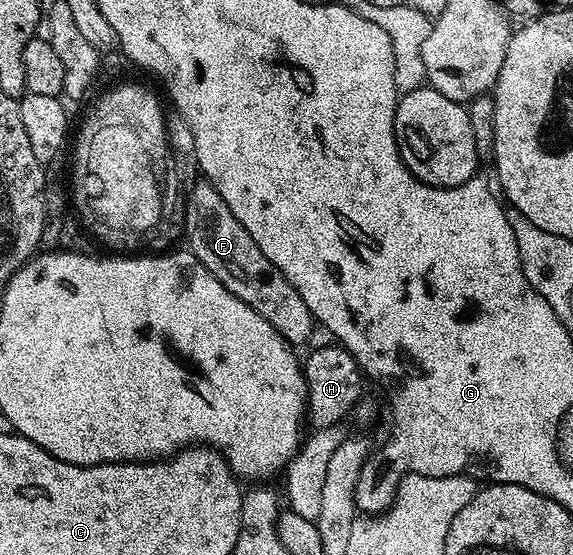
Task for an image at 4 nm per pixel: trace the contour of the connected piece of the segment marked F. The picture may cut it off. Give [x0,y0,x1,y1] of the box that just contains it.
[183,182,317,346]

